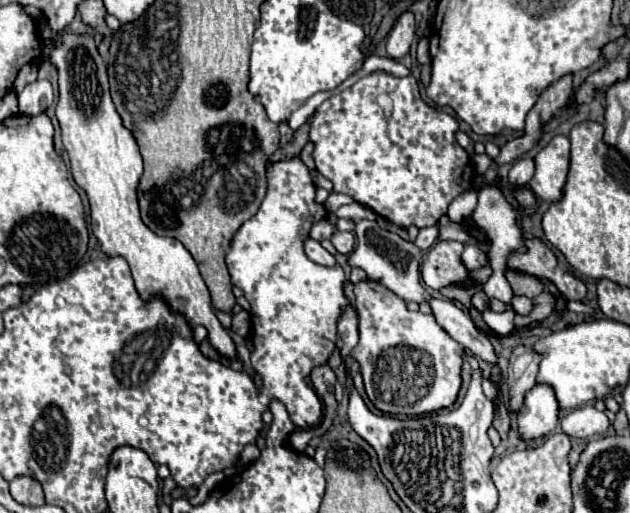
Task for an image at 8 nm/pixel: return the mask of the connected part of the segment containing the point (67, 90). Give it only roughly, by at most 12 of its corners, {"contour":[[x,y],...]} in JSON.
{"contour":[[54,32],[55,114],[106,256],[234,358],[192,254],[140,218],[142,158],[92,34]]}

